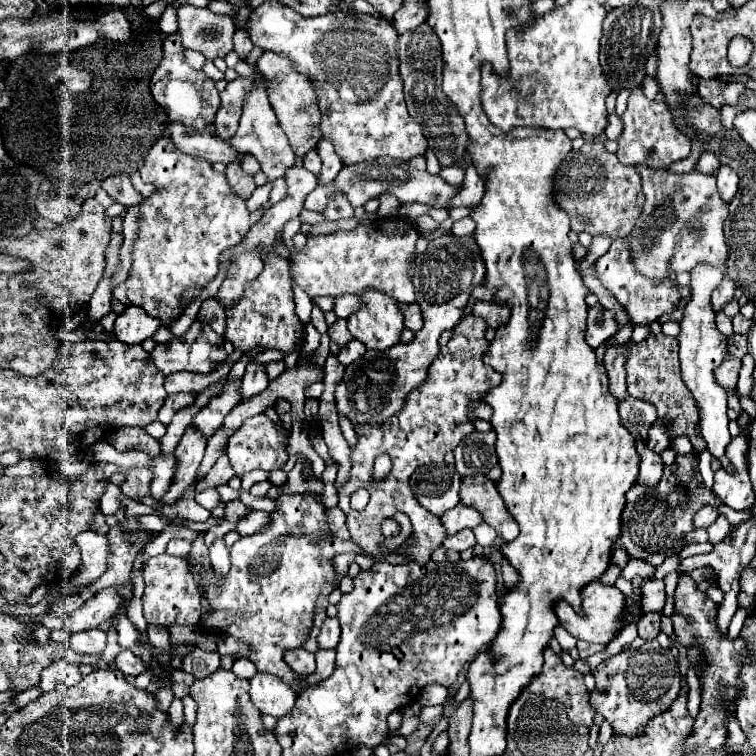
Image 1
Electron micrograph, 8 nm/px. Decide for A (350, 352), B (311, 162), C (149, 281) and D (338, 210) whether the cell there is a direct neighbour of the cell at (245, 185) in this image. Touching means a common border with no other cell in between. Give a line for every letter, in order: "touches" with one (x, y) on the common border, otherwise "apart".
A: apart
B: apart
C: touches (232, 189)
D: apart

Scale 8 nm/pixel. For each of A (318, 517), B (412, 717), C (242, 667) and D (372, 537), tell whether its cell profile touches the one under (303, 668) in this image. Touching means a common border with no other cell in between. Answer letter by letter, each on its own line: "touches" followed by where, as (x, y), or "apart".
A: touches (286, 661)
B: apart
C: apart
D: apart

